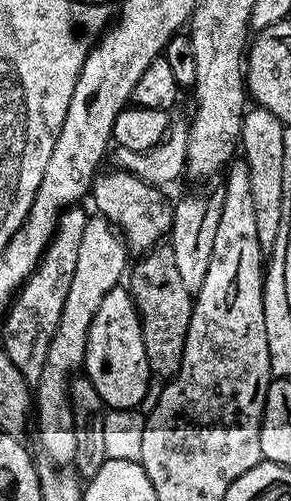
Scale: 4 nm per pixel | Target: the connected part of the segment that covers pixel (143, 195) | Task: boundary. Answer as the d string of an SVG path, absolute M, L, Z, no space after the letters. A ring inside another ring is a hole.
M111 167L108 173L100 172L91 187L90 196L95 197L95 205L100 214L121 230L121 236L128 252L142 255L150 252L169 234L174 213L172 202L158 185L150 185L137 175L127 173L118 167Z

